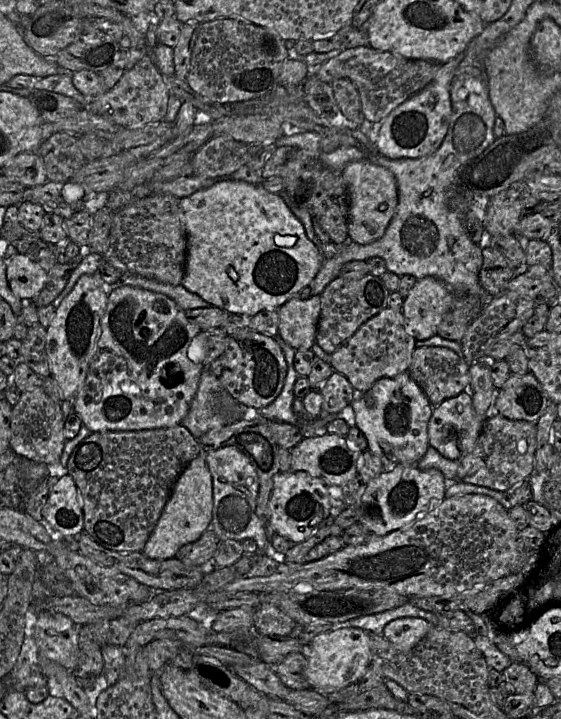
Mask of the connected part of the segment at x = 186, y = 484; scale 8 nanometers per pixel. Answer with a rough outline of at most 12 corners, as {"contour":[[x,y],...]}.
{"contour":[[196,457],[142,553],[175,558],[210,528],[212,477]]}

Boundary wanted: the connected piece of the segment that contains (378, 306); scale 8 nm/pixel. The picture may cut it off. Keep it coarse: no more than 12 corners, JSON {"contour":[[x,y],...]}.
{"contour":[[380,276],[324,289],[315,343],[334,353],[388,306]]}

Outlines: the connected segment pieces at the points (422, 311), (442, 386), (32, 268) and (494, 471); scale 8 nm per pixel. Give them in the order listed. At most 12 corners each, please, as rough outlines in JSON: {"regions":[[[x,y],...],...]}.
{"regions":[[[418,279],[403,302],[415,340],[437,334],[454,292]],[[416,347],[408,372],[432,406],[469,387],[470,364]],[[21,253],[6,262],[7,281],[24,302],[34,300],[48,272]],[[488,411],[456,479],[507,491],[534,473],[537,423]]]}

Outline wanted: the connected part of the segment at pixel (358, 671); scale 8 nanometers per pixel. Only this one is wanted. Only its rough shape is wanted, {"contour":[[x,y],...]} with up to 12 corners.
{"contour":[[345,627],[306,646],[305,677],[329,695],[372,661],[369,633]]}

